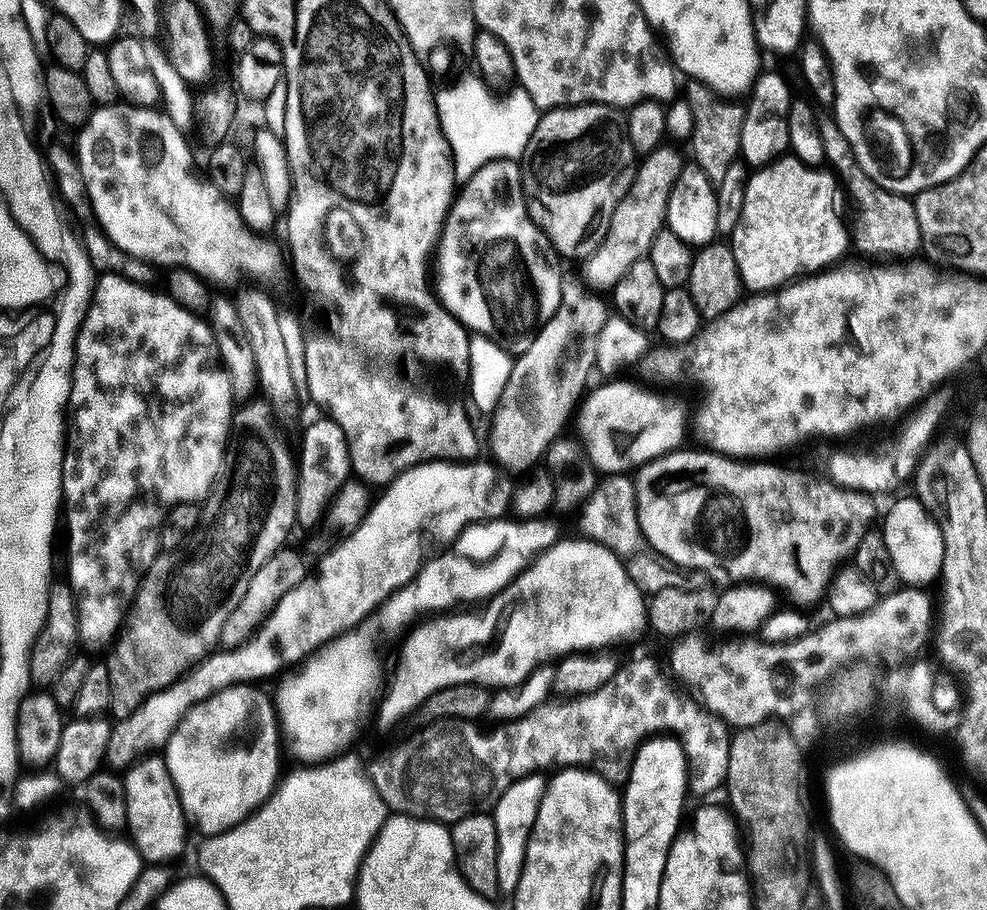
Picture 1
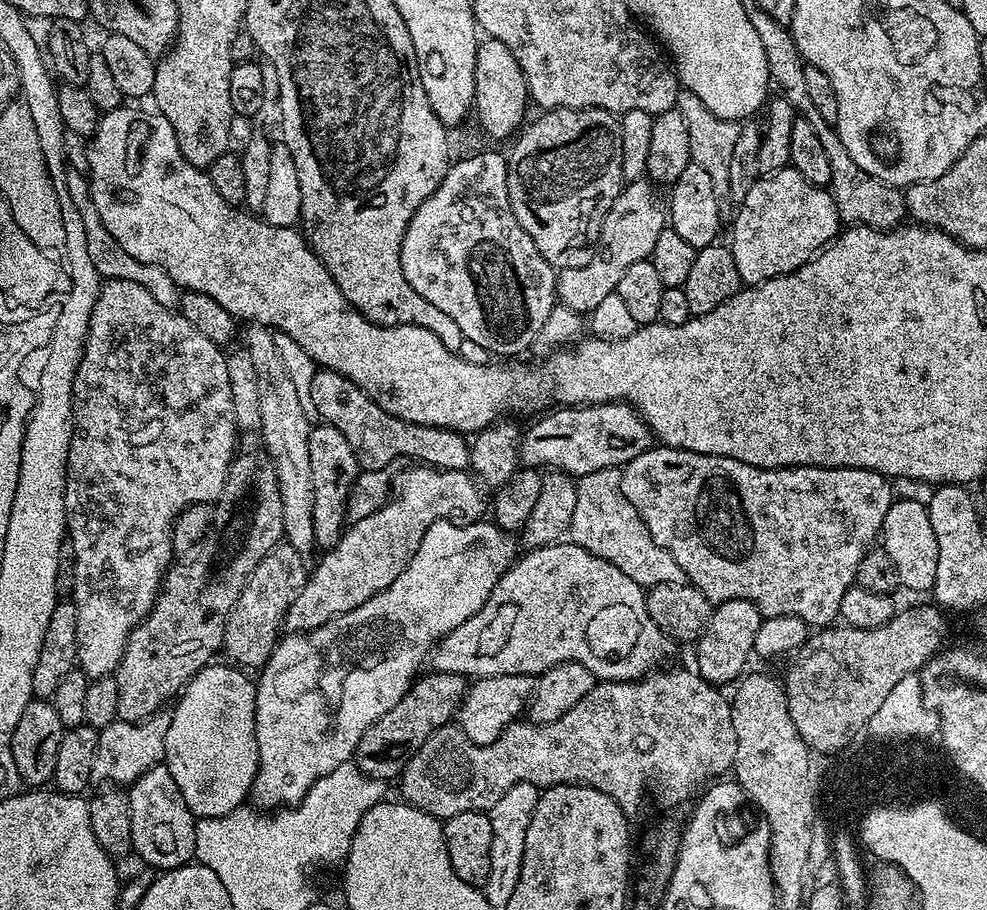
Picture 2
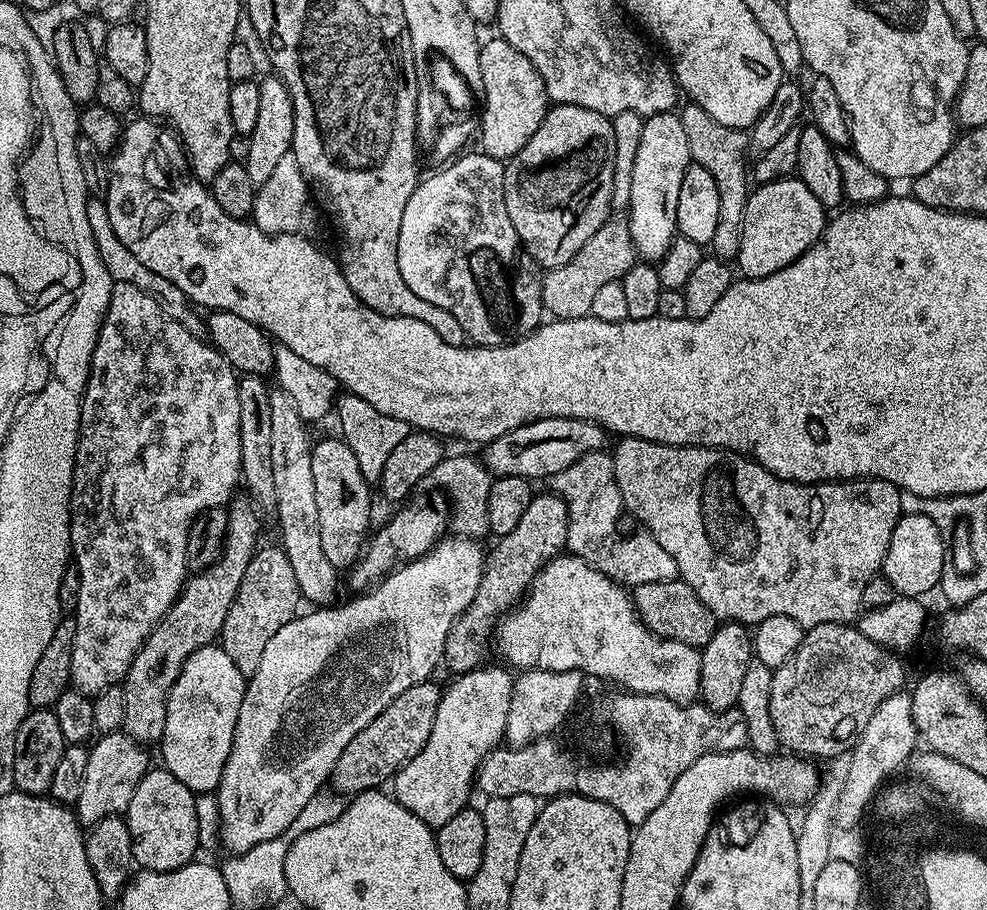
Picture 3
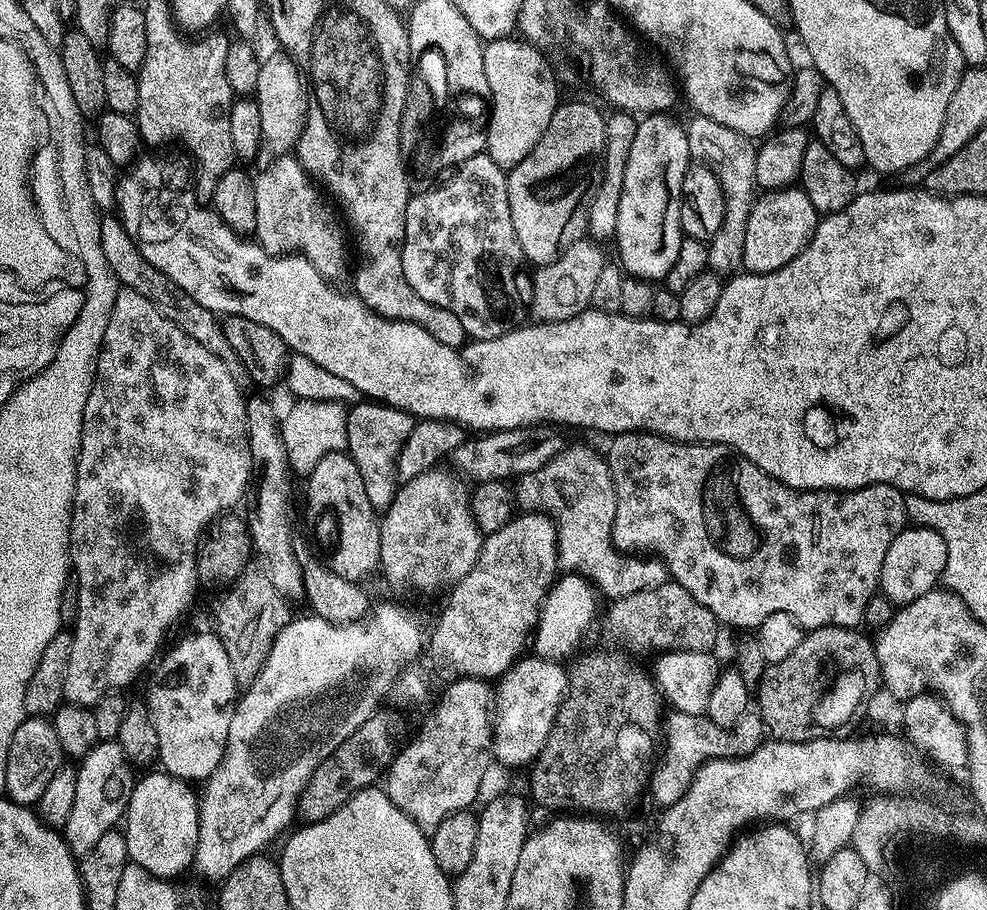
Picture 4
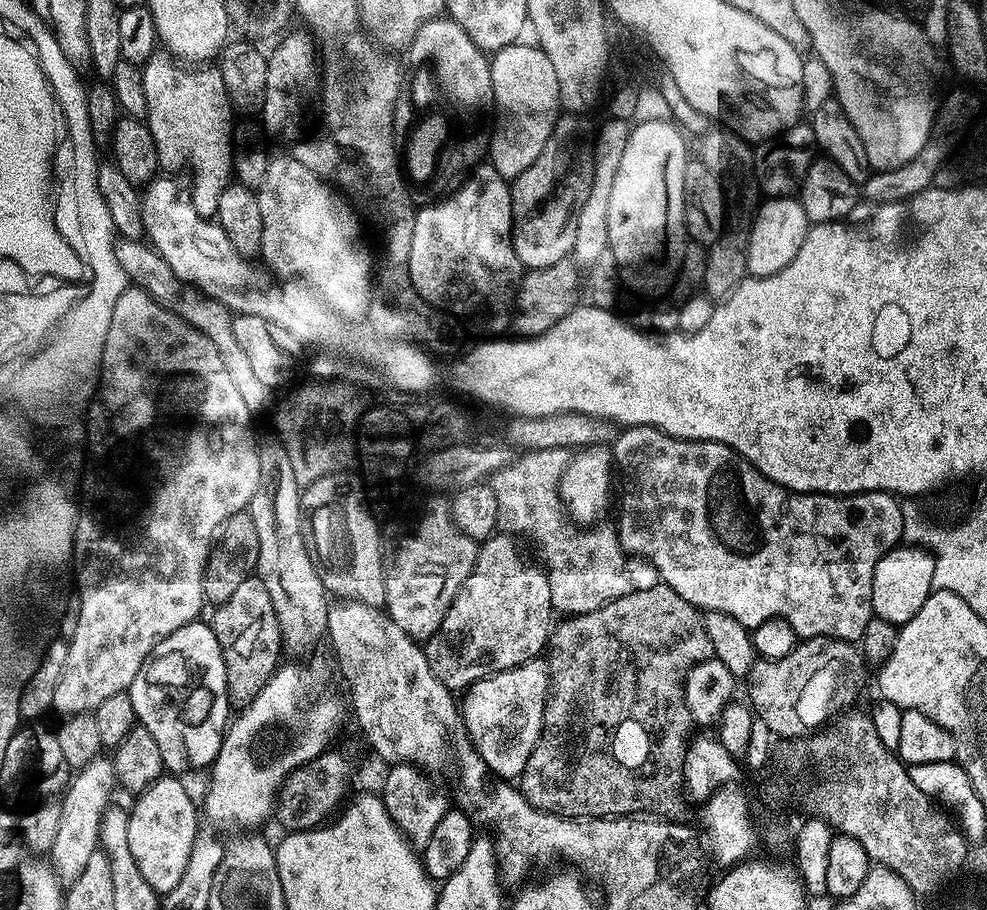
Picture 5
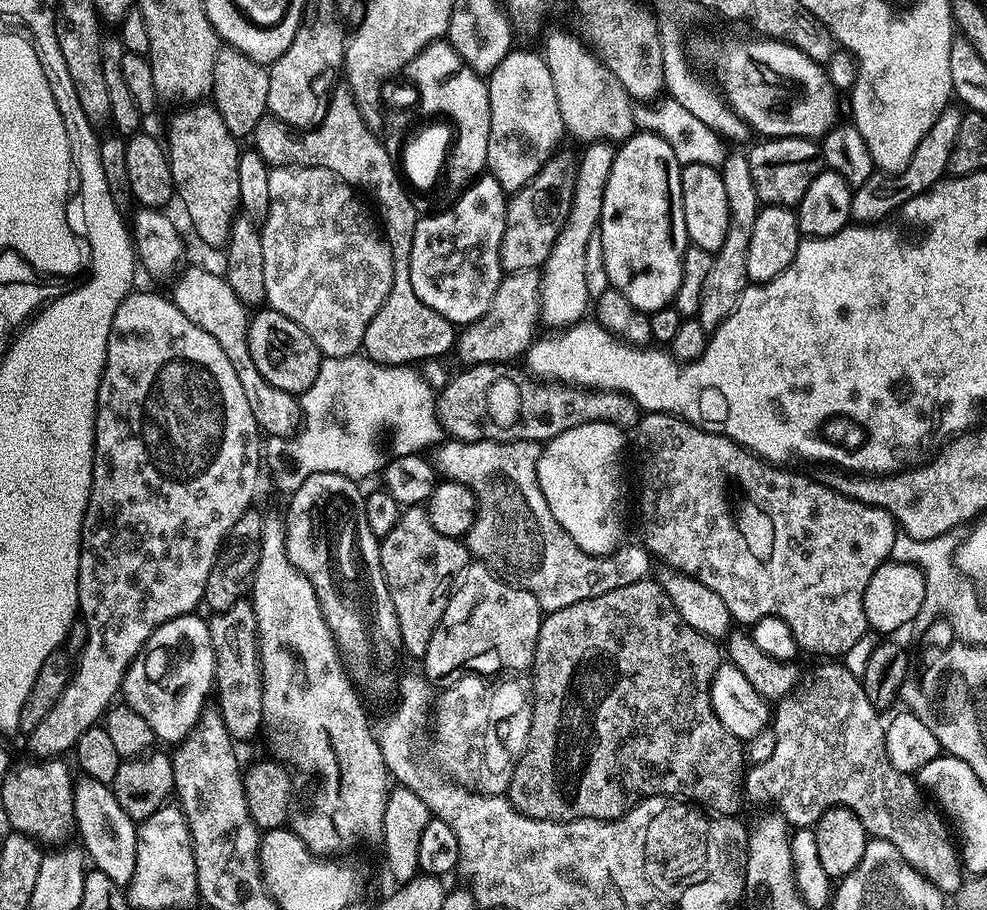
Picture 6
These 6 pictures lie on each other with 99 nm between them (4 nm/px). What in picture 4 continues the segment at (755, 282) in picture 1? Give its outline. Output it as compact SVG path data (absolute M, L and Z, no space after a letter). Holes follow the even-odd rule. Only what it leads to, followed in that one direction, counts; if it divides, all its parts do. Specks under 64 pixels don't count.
M799 186L777 188L757 195L756 205L750 210L750 223L746 225L744 268L748 272L773 272L782 266L786 266L786 262L794 259L808 245L817 223L818 213L814 210L814 205L810 203L810 198L806 198L806 194Z

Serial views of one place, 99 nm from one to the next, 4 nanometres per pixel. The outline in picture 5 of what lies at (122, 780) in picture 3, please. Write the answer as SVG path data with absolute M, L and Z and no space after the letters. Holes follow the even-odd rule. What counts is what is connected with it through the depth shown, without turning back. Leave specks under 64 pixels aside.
M97 758L85 768L79 769L71 777L68 787L64 789L62 799L59 801L62 819L58 822L58 834L54 838L54 846L50 853L50 867L56 873L57 880L65 885L73 884L81 877L90 854L94 854L101 847L100 825L104 813L110 807L108 799L111 798L112 791L117 791L117 788L111 759Z

